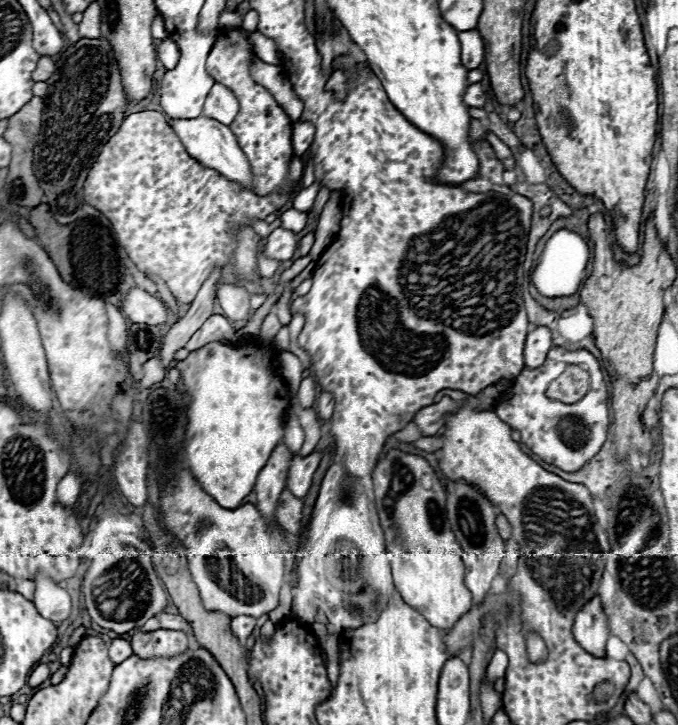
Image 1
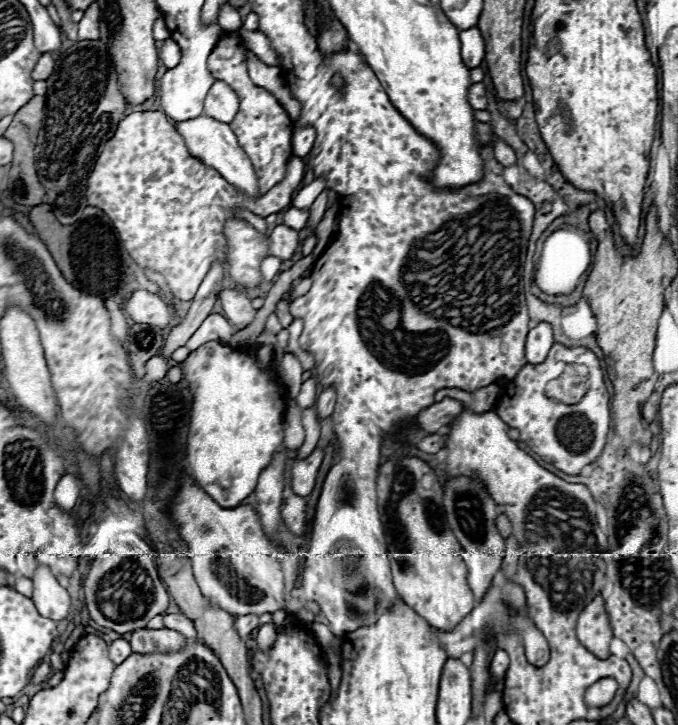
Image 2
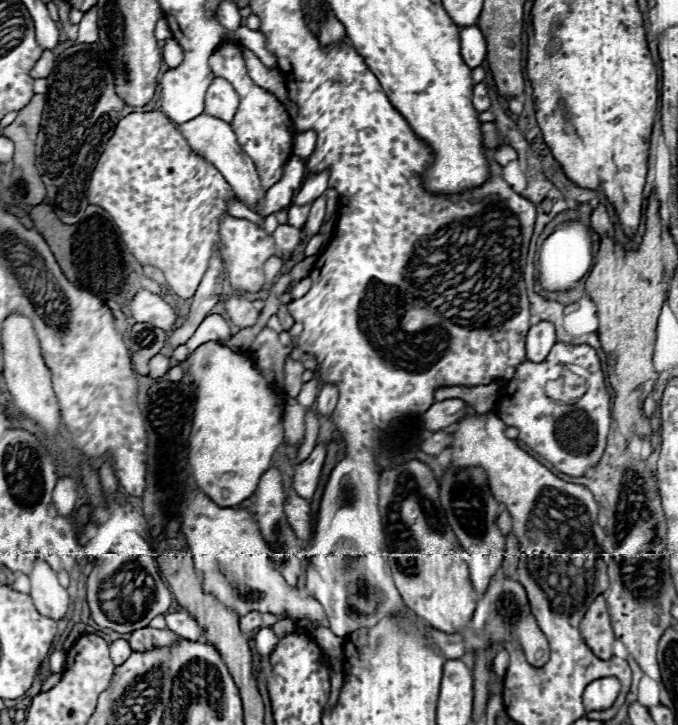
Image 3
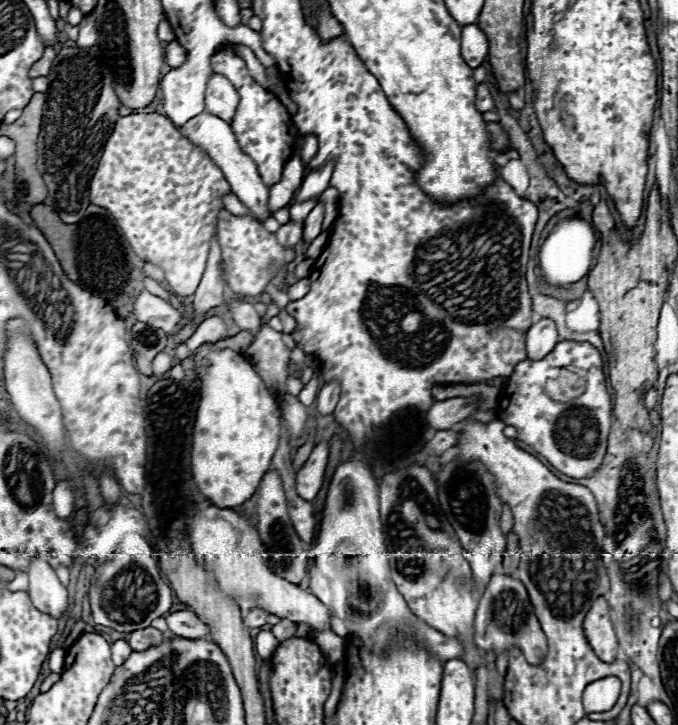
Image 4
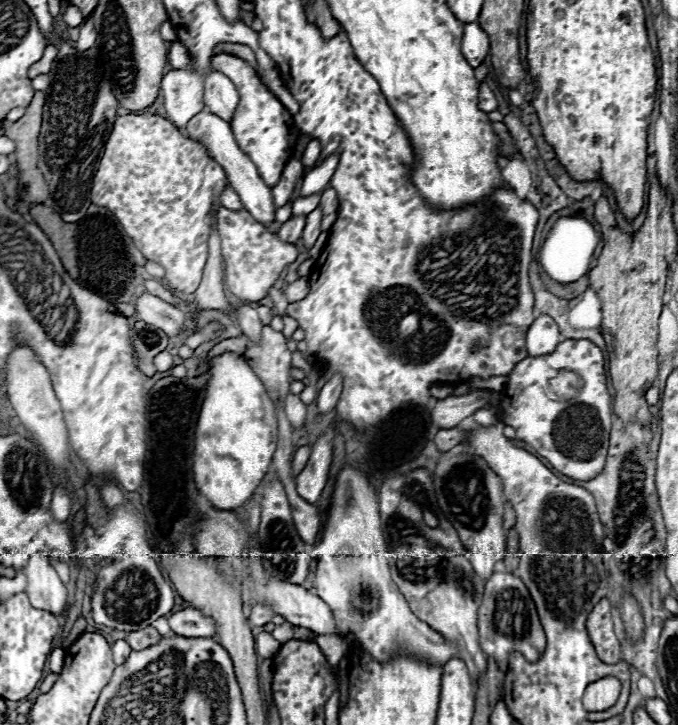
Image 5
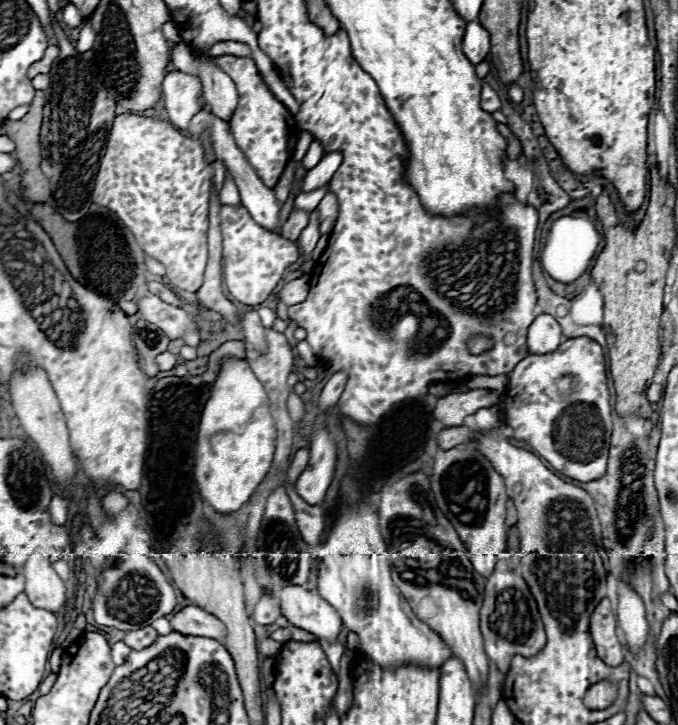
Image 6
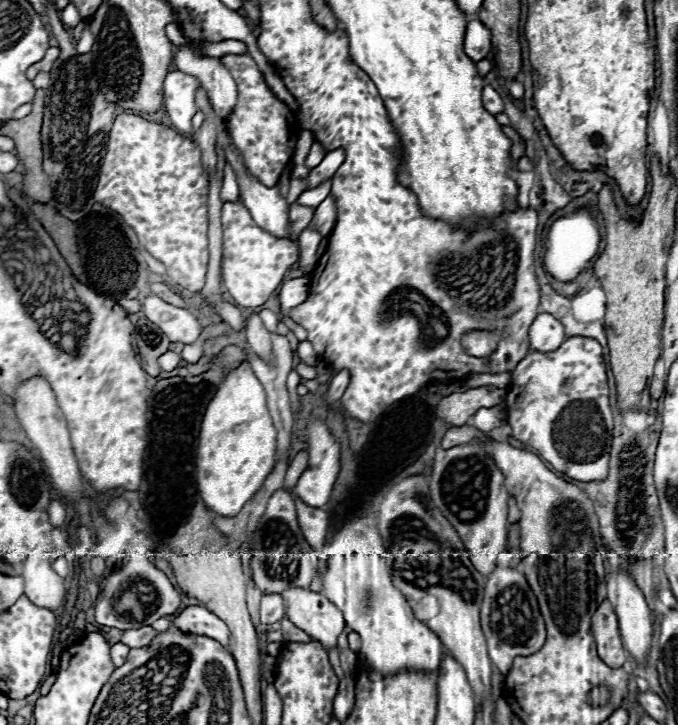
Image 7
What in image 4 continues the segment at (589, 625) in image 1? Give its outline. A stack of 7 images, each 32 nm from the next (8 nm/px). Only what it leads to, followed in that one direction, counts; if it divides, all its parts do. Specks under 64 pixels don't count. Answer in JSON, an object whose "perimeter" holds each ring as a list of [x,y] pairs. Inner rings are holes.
{"perimeter":[[[598,598],[592,604],[592,610],[588,610],[584,618],[584,634],[588,638],[588,644],[596,652],[596,656],[604,662],[612,662],[616,658],[616,634],[610,620],[610,608],[604,598]]]}

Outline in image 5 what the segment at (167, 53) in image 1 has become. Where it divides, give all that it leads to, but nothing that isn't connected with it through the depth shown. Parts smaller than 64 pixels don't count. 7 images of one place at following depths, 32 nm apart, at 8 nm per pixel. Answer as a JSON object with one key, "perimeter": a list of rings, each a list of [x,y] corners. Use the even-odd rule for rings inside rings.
{"perimeter":[[[174,42],[172,46],[170,46],[170,50],[168,50],[168,62],[174,66],[174,68],[182,68],[182,66],[186,66],[188,64],[188,50],[180,44],[180,42]]]}

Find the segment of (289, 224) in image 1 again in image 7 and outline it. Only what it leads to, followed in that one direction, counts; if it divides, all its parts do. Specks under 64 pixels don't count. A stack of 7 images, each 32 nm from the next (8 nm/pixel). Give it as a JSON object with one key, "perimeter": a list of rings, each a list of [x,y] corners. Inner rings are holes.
{"perimeter":[[[326,180],[324,184],[320,184],[318,188],[312,188],[312,190],[306,190],[306,192],[302,192],[300,196],[298,196],[298,200],[296,200],[296,204],[300,204],[300,206],[312,206],[312,208],[316,208],[328,194],[330,194],[330,186],[332,186],[332,180]]]}

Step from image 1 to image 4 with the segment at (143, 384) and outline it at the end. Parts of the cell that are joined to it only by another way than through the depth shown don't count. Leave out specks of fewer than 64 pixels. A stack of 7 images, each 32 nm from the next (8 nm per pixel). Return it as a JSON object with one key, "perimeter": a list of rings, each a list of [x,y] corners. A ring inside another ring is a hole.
{"perimeter":[[[160,352],[154,360],[152,360],[152,372],[154,376],[160,376],[164,372],[168,372],[172,368],[172,356],[168,356],[166,352]]]}

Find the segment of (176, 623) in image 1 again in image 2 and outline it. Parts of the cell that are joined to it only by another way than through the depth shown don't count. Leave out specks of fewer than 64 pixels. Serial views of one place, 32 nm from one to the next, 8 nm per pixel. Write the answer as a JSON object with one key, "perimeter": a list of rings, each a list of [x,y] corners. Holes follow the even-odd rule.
{"perimeter":[[[162,614],[162,620],[164,620],[164,628],[170,628],[170,630],[176,630],[180,634],[184,634],[186,638],[196,638],[196,630],[194,630],[194,624],[192,620],[188,620],[184,614]]]}

